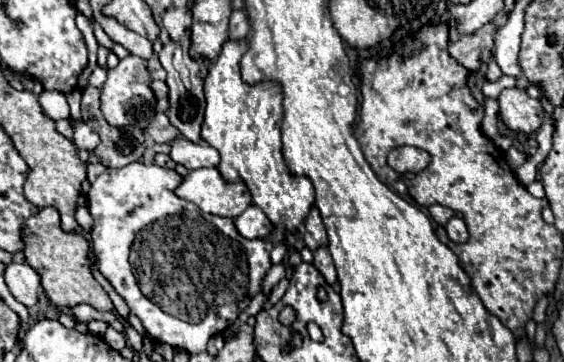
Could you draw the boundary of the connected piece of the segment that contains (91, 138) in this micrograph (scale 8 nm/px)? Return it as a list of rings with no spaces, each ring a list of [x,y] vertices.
[[[74,121],[74,143],[78,149],[86,149],[92,153],[100,145],[100,137],[86,123]]]

